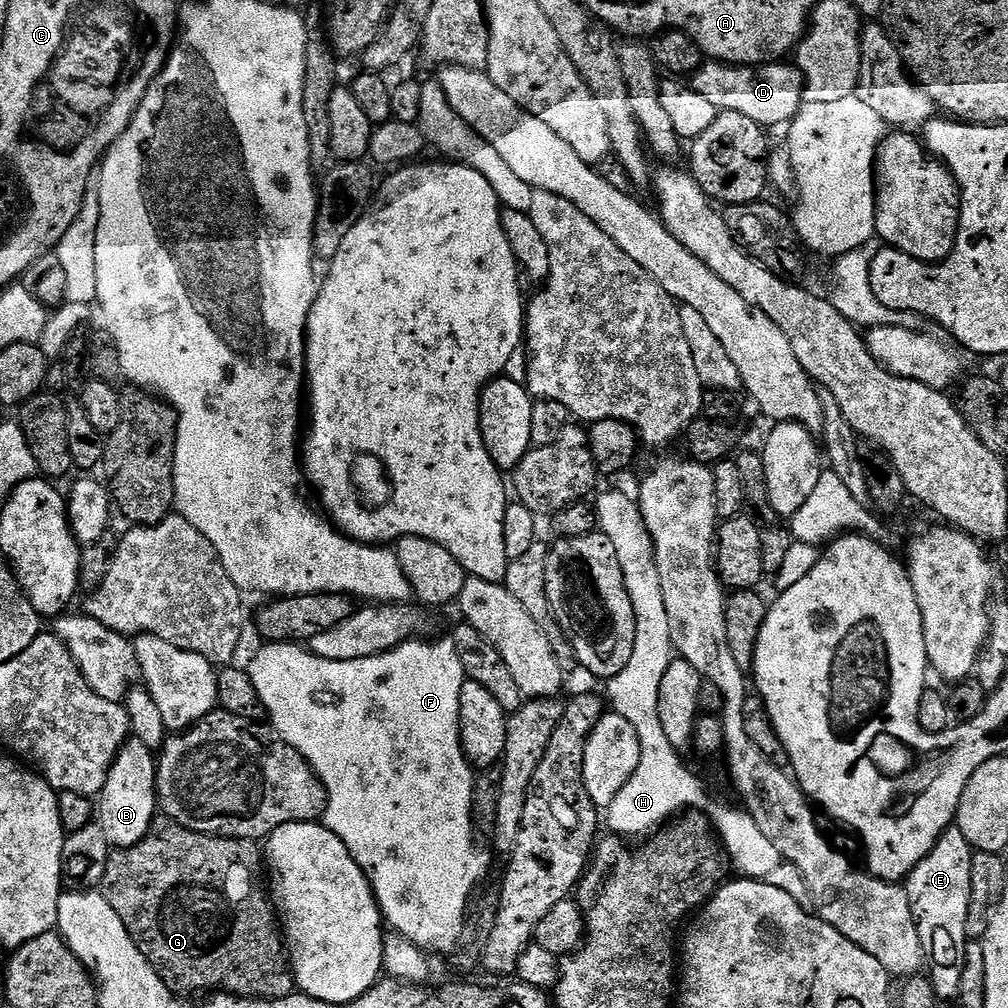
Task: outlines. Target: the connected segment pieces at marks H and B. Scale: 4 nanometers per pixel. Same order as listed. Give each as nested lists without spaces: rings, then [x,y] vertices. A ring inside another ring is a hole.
[[[661,723],[640,724],[638,738],[641,740],[641,761],[638,762],[638,768],[606,809],[607,831],[621,838],[647,837],[665,822],[683,813],[687,804],[692,810],[704,810],[708,804],[708,792],[704,789],[703,782],[680,761],[681,753],[666,738]]]
[[[135,738],[129,739],[117,753],[96,806],[97,821],[113,849],[134,846],[152,831],[158,816],[157,763],[154,752]]]

